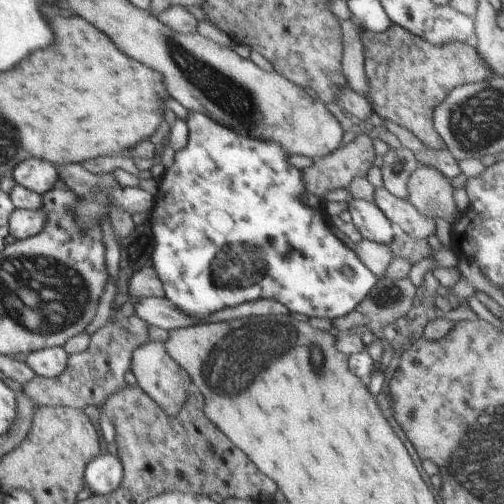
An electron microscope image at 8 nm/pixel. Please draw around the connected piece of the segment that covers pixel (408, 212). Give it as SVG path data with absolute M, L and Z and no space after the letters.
M384 186L375 188L374 196L375 203L388 220L398 224L408 236L427 239L428 236L436 233L436 221L421 215L408 200L396 198Z

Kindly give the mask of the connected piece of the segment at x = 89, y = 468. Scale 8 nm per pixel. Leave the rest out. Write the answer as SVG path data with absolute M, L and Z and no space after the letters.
M112 454L96 455L85 468L84 486L91 496L102 497L115 493L122 486L123 464Z

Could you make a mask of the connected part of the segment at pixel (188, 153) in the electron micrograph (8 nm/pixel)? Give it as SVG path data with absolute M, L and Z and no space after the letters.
M189 111L185 118L189 135L186 147L175 152L174 163L165 169L163 177L158 181L158 190L155 194L155 206L150 213L152 234L154 235L154 249L152 252L153 269L157 272L164 284L165 297L170 300L177 309L182 310L189 317L205 319L212 313L227 309L248 300L258 298L272 298L278 300L286 308L298 314L304 314L309 318L330 319L346 316L369 295L376 286L377 276L368 270L360 257L348 246L344 245L326 223L320 209L307 205L302 198L307 194L307 188L303 181L303 172L289 161L289 154L277 142L262 140L256 136L244 136L234 132L231 128L212 120L208 115Z

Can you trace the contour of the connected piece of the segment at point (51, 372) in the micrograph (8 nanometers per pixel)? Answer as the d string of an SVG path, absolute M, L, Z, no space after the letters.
M48 347L28 353L25 363L38 377L57 377L65 371L68 357L63 347Z

